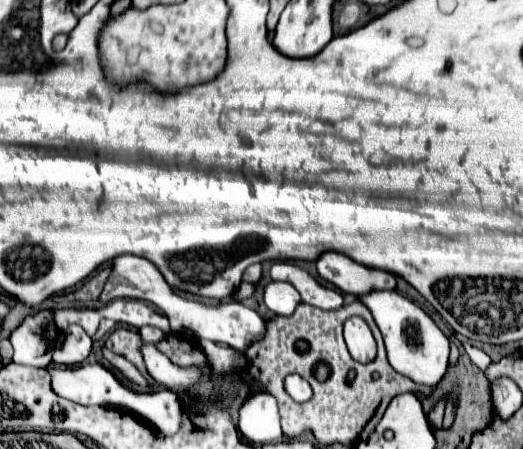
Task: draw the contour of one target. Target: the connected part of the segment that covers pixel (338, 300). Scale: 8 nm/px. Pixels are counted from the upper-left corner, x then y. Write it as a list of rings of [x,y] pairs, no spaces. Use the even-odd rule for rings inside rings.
[[[275,262],[271,266],[271,278],[293,284],[295,290],[301,294],[301,300],[305,304],[311,304],[311,306],[317,306],[317,308],[323,308],[323,310],[335,310],[335,308],[343,306],[341,292],[319,284],[301,266],[295,266],[295,264],[289,264],[289,262]]]

